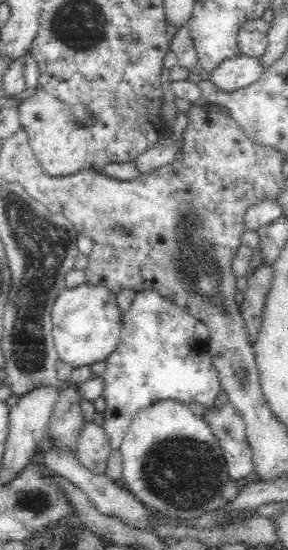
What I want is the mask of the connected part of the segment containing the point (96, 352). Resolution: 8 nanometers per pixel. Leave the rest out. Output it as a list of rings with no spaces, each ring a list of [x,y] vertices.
[[[81,283],[76,287],[66,287],[55,300],[52,309],[54,344],[58,359],[71,367],[85,367],[104,360],[115,352],[122,332],[123,314],[117,306],[117,293],[103,284]]]

